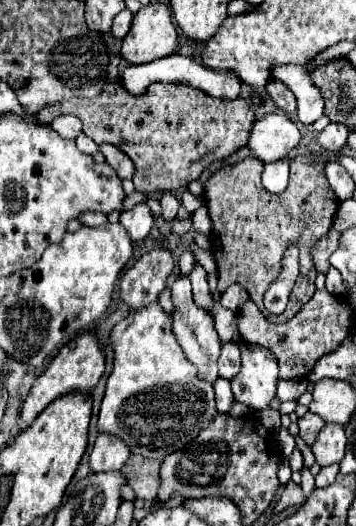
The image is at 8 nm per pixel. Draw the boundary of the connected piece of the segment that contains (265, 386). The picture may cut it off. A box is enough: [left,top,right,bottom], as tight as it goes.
[232,344,278,410]

